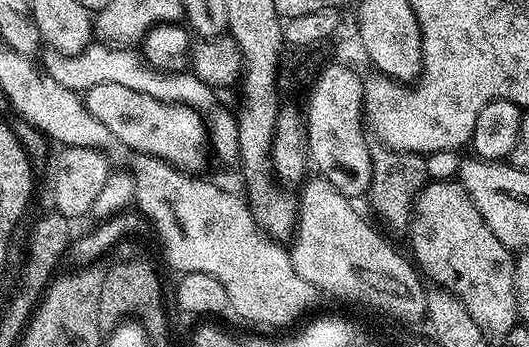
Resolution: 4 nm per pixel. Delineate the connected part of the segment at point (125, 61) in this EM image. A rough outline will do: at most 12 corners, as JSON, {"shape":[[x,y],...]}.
{"shape":[[127,47],[39,55],[71,91],[114,83],[207,116],[211,147],[236,162],[238,125],[191,71],[162,71]]}

